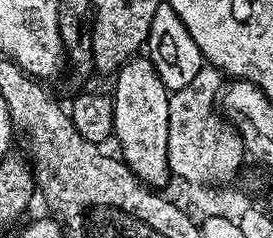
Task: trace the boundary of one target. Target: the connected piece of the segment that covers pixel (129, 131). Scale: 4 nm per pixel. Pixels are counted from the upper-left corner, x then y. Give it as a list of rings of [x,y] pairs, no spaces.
[[[136,56],[119,67],[114,75],[113,93],[114,141],[119,141],[118,153],[135,177],[148,188],[163,188],[172,177],[167,166],[169,152],[169,100],[171,94],[161,84],[161,76],[153,68],[150,58]]]

